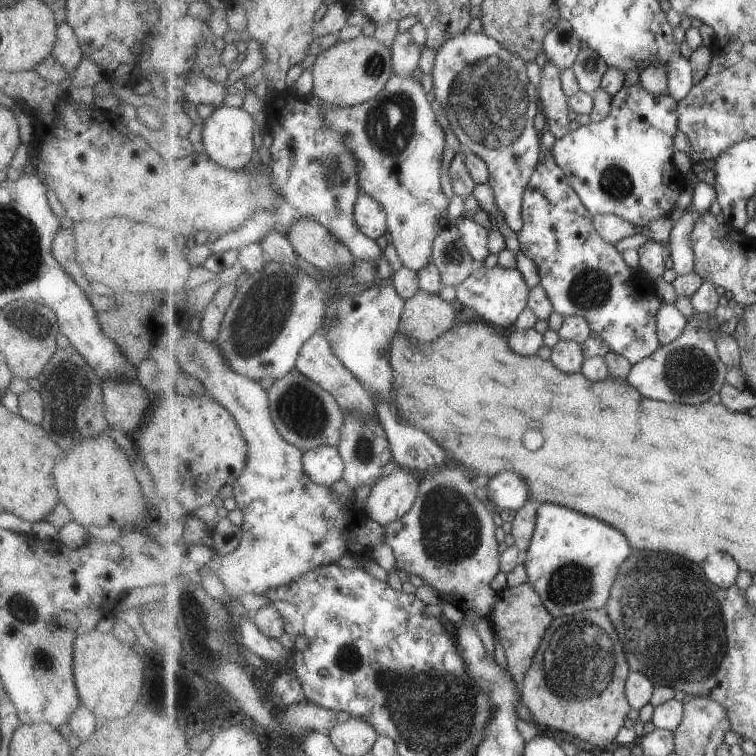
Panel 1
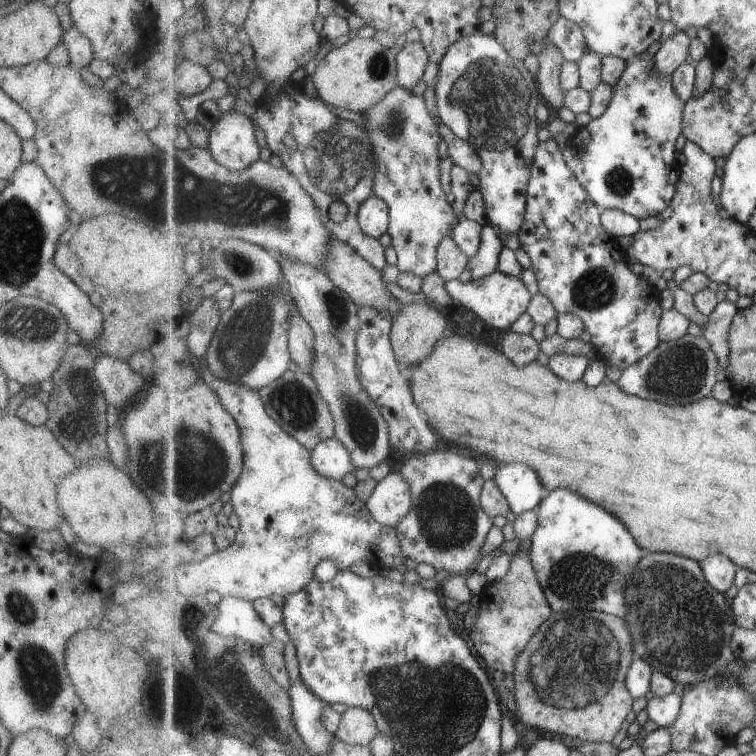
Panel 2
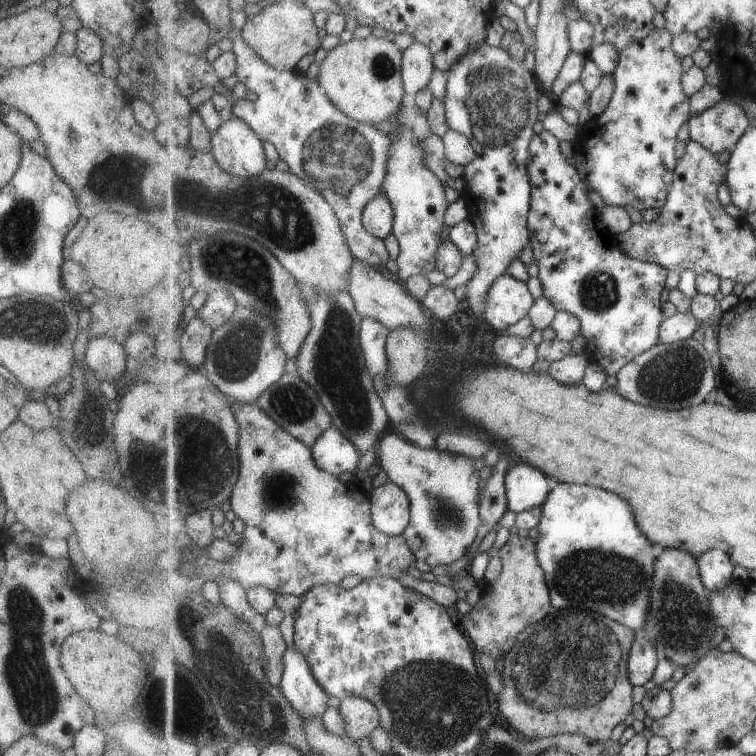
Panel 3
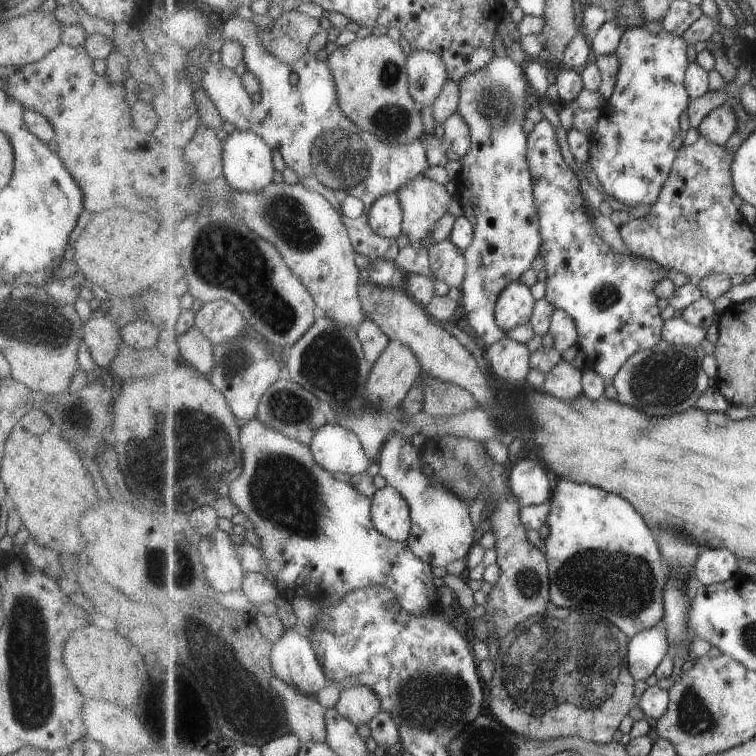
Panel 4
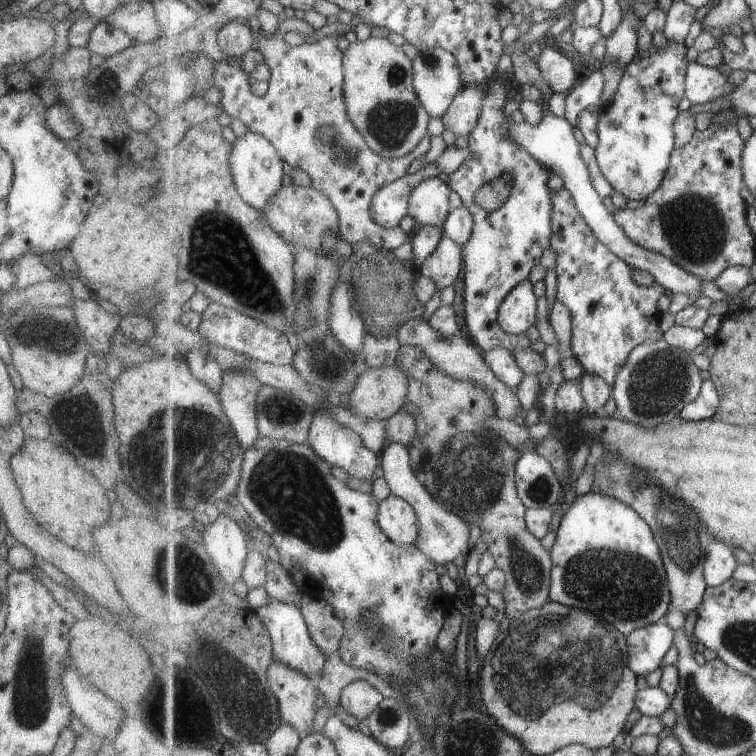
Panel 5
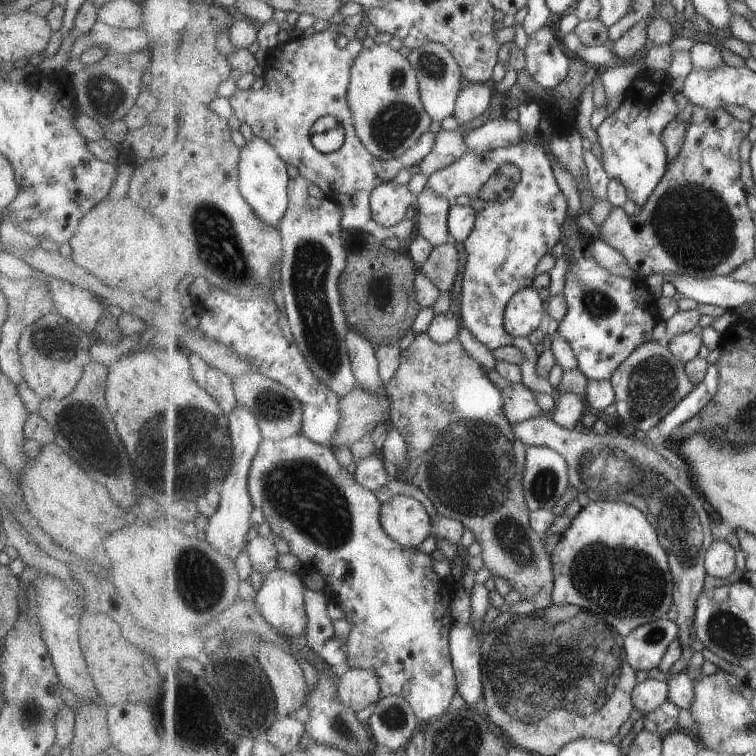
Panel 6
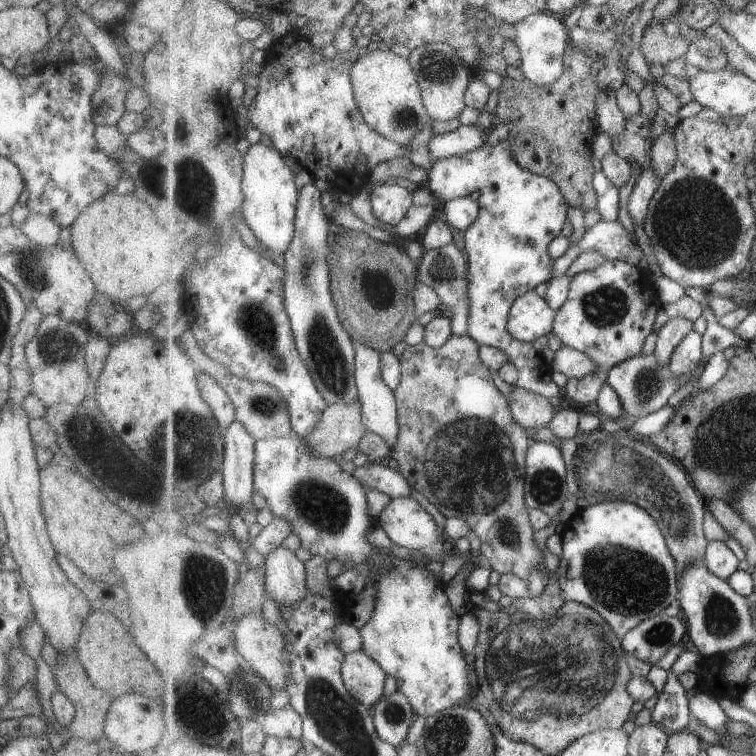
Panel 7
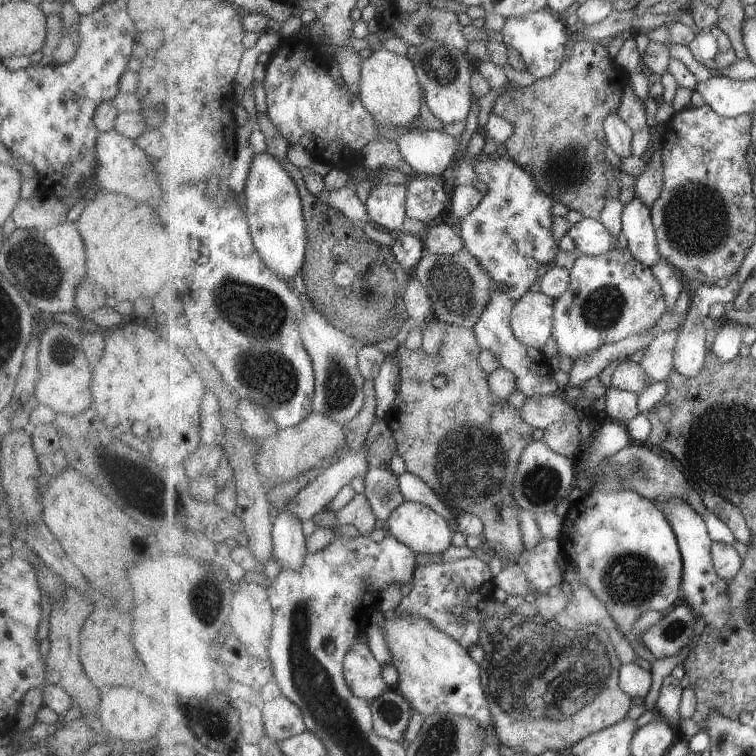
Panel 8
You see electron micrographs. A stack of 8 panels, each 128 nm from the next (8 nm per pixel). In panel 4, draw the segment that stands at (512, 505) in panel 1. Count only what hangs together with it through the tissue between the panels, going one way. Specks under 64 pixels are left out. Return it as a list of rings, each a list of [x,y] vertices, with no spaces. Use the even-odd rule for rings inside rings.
[[[525,458],[509,472],[509,485],[522,508],[552,500],[556,481],[551,481],[543,464]]]

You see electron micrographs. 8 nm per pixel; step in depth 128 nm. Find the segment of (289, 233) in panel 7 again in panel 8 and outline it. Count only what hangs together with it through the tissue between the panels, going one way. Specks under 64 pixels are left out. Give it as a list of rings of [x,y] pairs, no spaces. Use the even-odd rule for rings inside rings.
[[[267,152],[256,153],[254,156],[251,173],[242,195],[252,238],[269,268],[291,283],[297,272],[301,272],[307,256],[307,220],[303,200],[297,184],[277,158]]]

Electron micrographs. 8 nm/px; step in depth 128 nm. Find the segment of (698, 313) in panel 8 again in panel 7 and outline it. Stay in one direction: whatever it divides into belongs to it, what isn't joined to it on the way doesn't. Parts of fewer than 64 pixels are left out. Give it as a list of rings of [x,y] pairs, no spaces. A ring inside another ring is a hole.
[[[694,329],[683,338],[671,358],[671,372],[687,374],[699,366],[703,358],[703,336]]]

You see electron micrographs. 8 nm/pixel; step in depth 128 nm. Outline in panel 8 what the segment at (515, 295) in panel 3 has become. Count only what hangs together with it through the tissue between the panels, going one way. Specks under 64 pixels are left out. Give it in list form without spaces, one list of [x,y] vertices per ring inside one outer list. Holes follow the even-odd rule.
[[[529,290],[513,308],[512,326],[521,344],[543,351],[553,337],[556,300]]]

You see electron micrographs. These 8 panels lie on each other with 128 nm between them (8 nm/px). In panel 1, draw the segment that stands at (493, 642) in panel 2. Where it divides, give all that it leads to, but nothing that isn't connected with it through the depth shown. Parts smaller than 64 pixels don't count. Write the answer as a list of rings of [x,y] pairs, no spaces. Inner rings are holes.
[[[529,580],[514,587],[507,587],[498,593],[497,602],[494,614],[487,617],[487,620],[505,650],[508,670],[512,672],[517,684],[522,686],[541,643],[544,642],[545,633],[552,626],[554,616]]]

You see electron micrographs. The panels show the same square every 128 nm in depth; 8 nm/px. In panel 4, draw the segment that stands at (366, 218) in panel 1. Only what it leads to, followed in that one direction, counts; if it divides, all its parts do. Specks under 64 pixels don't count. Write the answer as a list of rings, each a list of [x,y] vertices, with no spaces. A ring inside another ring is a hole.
[[[396,192],[379,197],[367,211],[368,224],[376,234],[395,240],[402,235],[404,211]]]

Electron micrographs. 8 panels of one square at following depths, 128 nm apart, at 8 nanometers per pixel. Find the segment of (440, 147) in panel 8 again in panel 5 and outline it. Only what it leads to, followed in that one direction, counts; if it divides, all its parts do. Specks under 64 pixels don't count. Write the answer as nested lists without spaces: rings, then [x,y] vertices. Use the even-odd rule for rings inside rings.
[[[548,111],[539,124],[526,120],[523,123],[510,122],[510,139],[518,145],[525,147],[537,160],[548,167],[553,174],[560,176],[565,184],[565,188],[571,191],[575,197],[578,209],[585,217],[587,224],[593,229],[597,238],[601,240],[609,250],[616,254],[623,262],[626,262],[632,269],[648,272],[656,278],[656,282],[663,285],[671,294],[685,293],[700,295],[701,279],[689,274],[684,268],[675,264],[666,256],[648,251],[639,246],[627,236],[620,224],[617,224],[614,214],[607,210],[603,204],[603,197],[597,192],[592,183],[588,164],[582,159],[580,144],[575,138],[575,125],[573,121],[564,117],[555,116]]]

